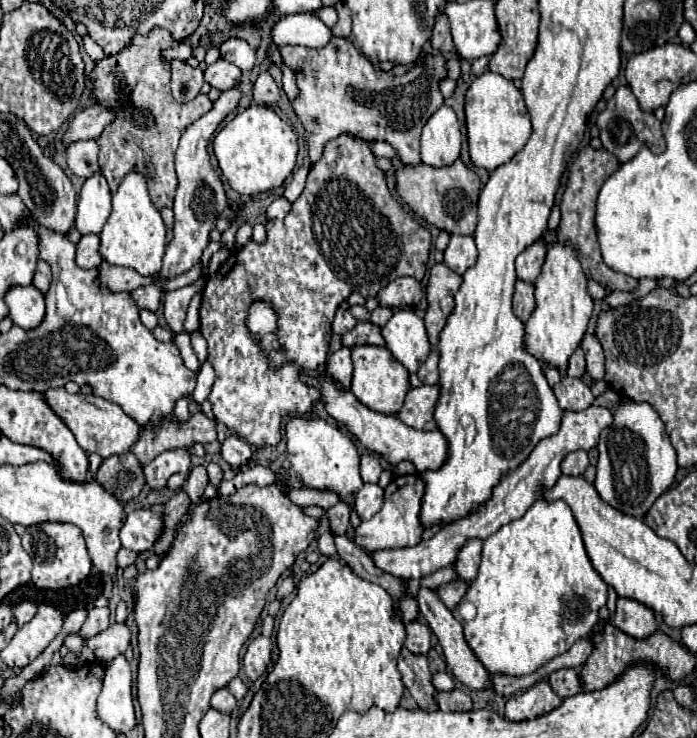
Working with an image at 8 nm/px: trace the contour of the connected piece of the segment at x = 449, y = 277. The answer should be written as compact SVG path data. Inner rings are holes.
M436 263L430 269L428 279L428 311L424 315L424 325L432 349L438 347L438 337L446 325L446 319L454 307L454 293L458 291L462 277L448 269L444 263Z

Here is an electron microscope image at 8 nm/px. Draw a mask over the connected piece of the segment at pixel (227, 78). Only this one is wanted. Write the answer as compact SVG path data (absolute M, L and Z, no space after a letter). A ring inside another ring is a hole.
M220 57L216 63L212 63L212 65L206 67L204 81L210 87L216 87L220 91L226 91L226 89L234 87L240 81L240 75L242 75L242 71L236 65L232 65L230 61L226 61L226 59Z

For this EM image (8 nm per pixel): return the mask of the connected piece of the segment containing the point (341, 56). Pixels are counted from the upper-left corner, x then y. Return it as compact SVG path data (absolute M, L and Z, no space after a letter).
M334 37L322 49L288 45L280 47L280 53L296 75L300 93L292 99L292 107L306 129L312 163L322 157L324 145L342 133L366 141L386 141L396 149L404 165L414 167L420 163L422 127L444 101L438 89L438 81L446 77L446 59L442 53L426 55L424 63L418 63L400 77L376 69L352 41L340 37Z

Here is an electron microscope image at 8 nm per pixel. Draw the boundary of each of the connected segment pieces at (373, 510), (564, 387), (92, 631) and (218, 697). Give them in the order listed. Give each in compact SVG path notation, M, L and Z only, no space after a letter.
M365 483L362 485L362 489L356 493L354 511L358 513L358 517L362 521L370 519L380 511L382 501L384 501L384 491L378 487L378 484Z
M562 377L560 383L554 385L554 395L562 411L584 411L594 403L594 395L582 379Z
M94 607L94 609L90 609L90 611L88 611L88 619L84 621L84 625L82 625L82 629L80 629L80 637L86 641L86 639L102 633L102 631L110 625L110 623L108 623L108 615L110 615L108 607L104 607L104 609Z
M222 687L222 689L218 689L218 691L212 695L210 705L212 705L212 709L224 711L224 713L232 713L234 707L238 705L238 701L234 699L234 695L232 695L226 687Z

